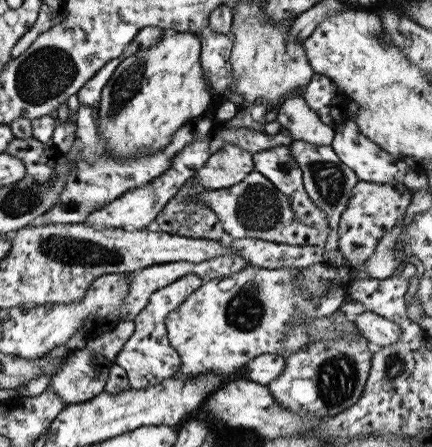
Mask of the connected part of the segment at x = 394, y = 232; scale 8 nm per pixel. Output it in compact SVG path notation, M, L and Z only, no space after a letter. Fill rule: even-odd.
M402 223L396 225L388 231L378 243L378 247L373 255L364 263L365 271L374 279L387 279L393 276L399 267L399 261L393 255L397 239L402 232Z

